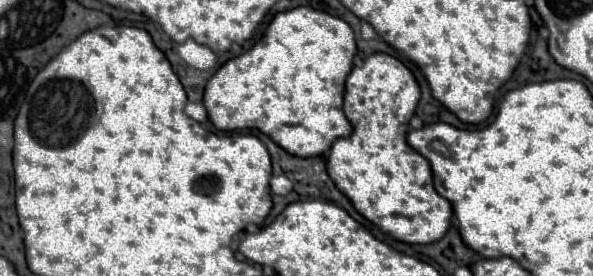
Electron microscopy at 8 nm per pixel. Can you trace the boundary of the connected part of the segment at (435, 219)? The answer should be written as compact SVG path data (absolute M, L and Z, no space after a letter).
M371 54L363 62L363 66L351 70L345 84L343 112L353 126L353 134L335 140L327 154L327 174L335 182L335 186L351 200L353 208L363 218L379 226L383 232L407 244L429 244L441 240L453 216L451 204L433 188L429 162L407 144L407 128L419 102L419 96L419 86L411 70L401 60L389 54Z

